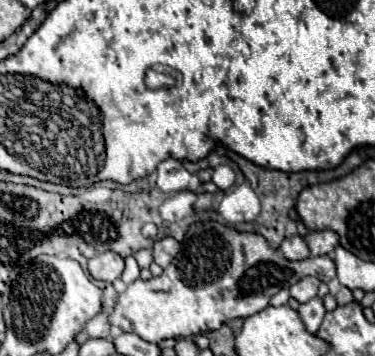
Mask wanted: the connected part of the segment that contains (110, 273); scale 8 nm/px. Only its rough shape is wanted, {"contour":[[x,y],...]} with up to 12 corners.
{"contour":[[115,252],[97,254],[87,262],[95,280],[113,282],[125,264]]}

